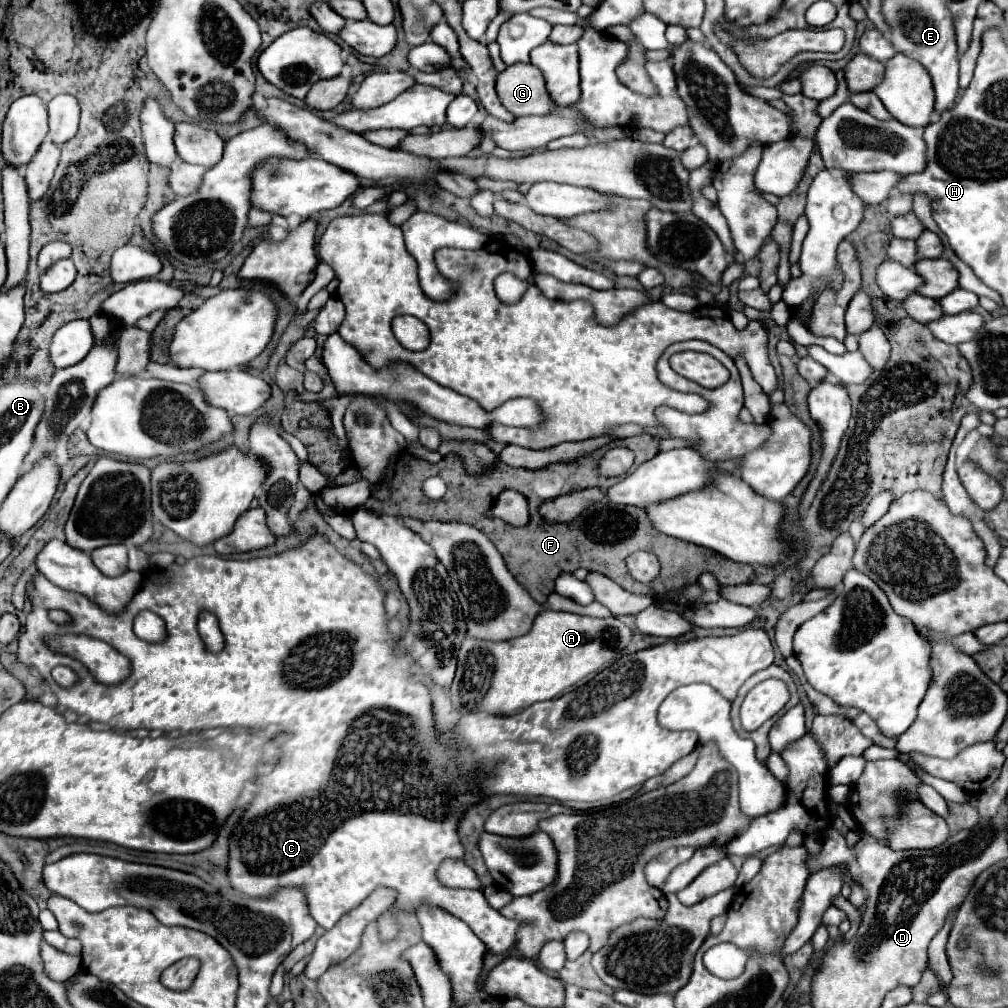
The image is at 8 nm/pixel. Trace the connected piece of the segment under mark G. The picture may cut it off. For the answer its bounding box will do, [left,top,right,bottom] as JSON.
[495,64,555,116]

